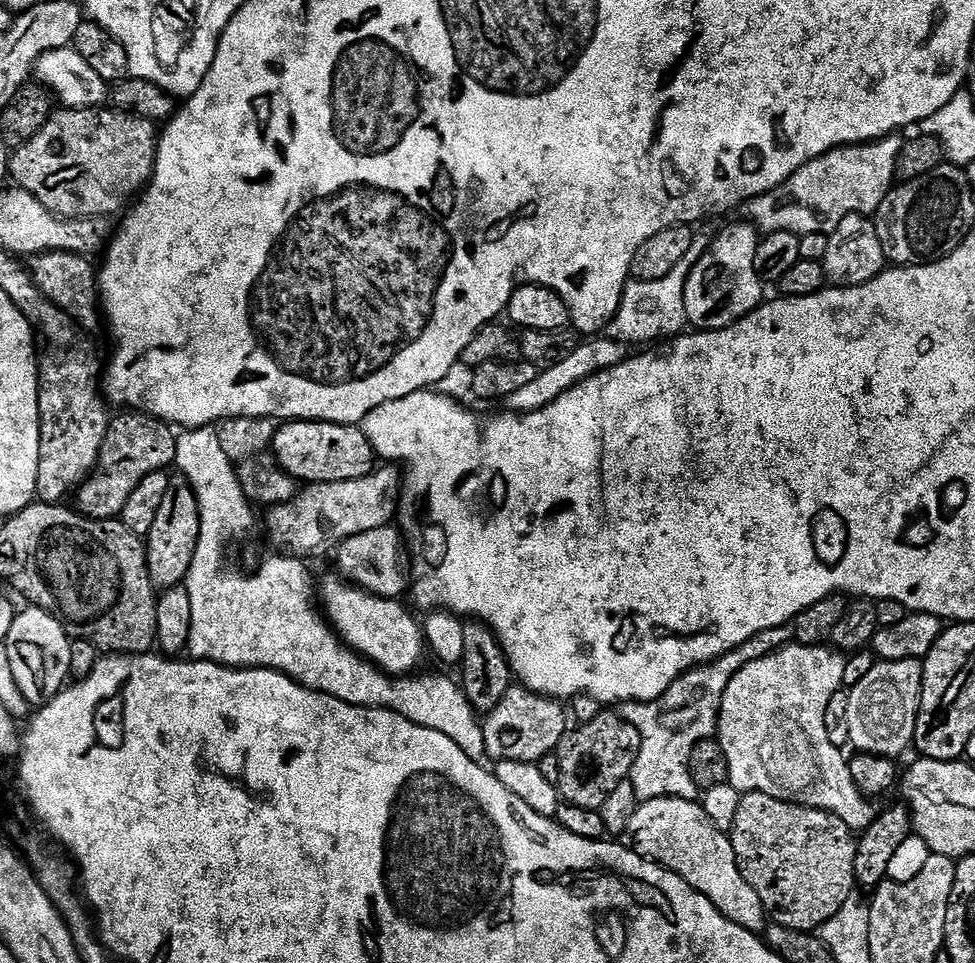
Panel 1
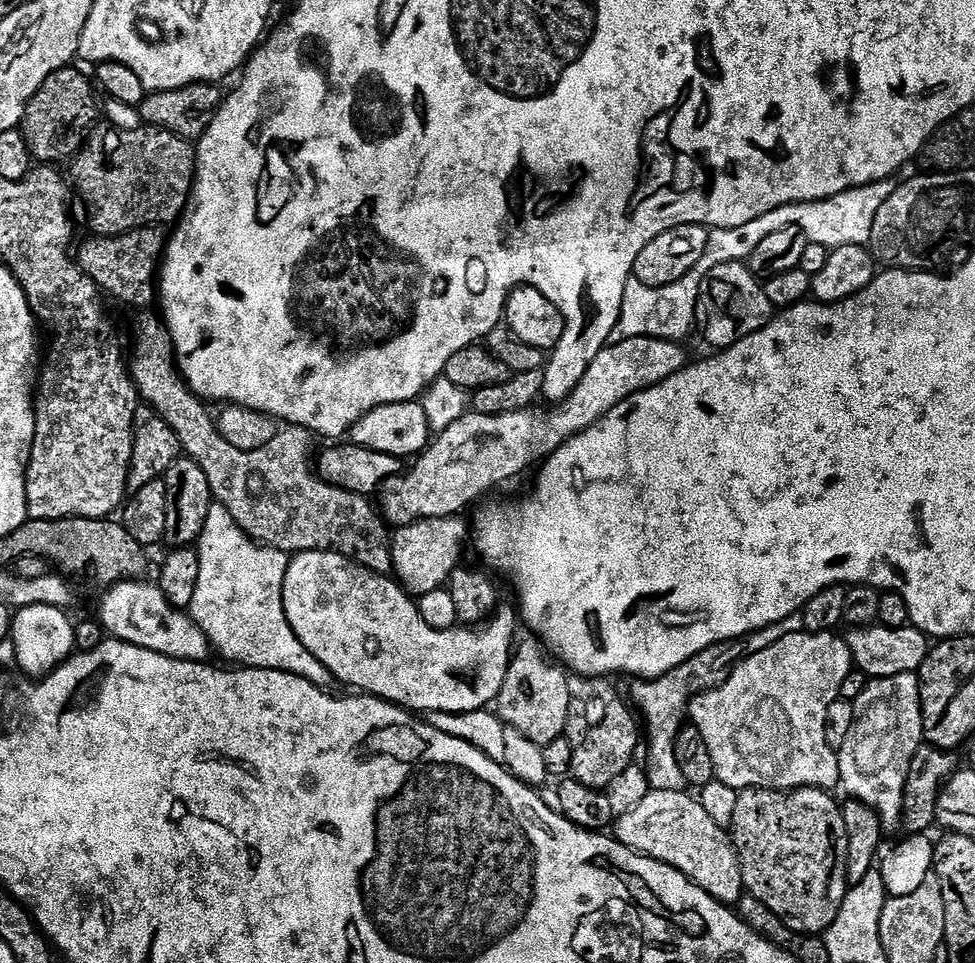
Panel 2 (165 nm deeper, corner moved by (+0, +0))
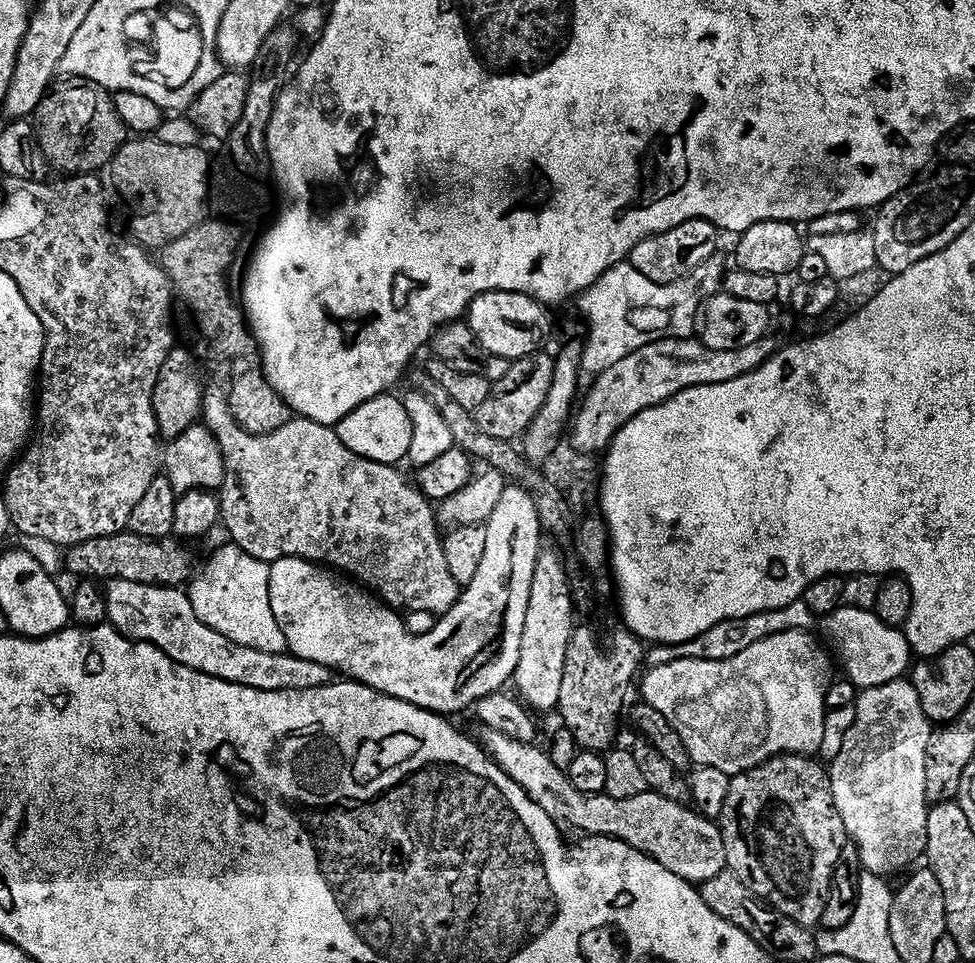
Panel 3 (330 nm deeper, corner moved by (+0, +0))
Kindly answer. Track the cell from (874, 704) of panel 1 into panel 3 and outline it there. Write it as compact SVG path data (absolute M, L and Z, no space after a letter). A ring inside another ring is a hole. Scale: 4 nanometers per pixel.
M901 678L877 688L865 688L855 702L856 721L846 734L842 752L831 761L830 775L836 813L845 833L860 854L860 867L865 872L892 878L895 872L907 873L916 859L928 850L928 809L926 798L926 754L934 724L928 720L912 682Z

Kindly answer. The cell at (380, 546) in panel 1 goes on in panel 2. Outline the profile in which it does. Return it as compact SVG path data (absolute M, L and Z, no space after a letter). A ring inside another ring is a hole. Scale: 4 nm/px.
M457 514L446 518L419 520L391 533L392 572L405 592L418 598L422 594L430 594L430 590L438 590L447 585L452 571L461 563L460 551L468 536L464 518Z

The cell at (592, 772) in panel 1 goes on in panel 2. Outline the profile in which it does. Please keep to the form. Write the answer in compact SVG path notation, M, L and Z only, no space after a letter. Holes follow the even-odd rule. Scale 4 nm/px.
M573 675L570 686L570 710L564 727L568 748L572 751L570 775L582 786L607 789L622 770L634 764L636 756L636 724L629 705L620 701L620 696L604 678L589 678Z

